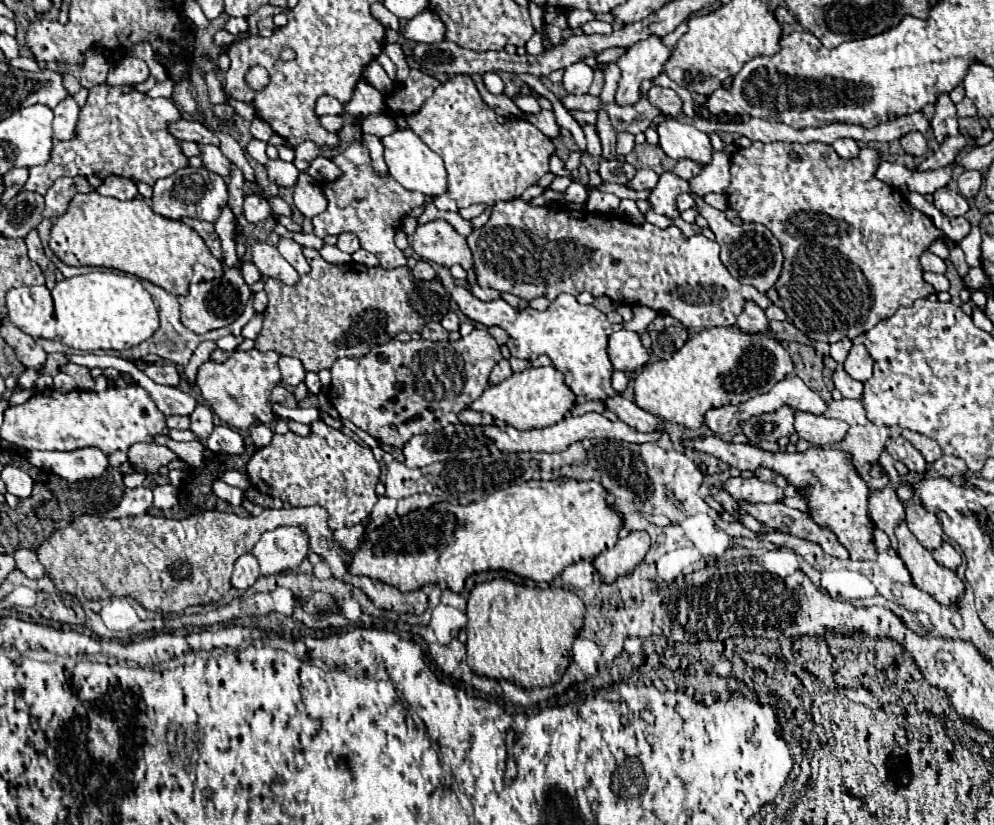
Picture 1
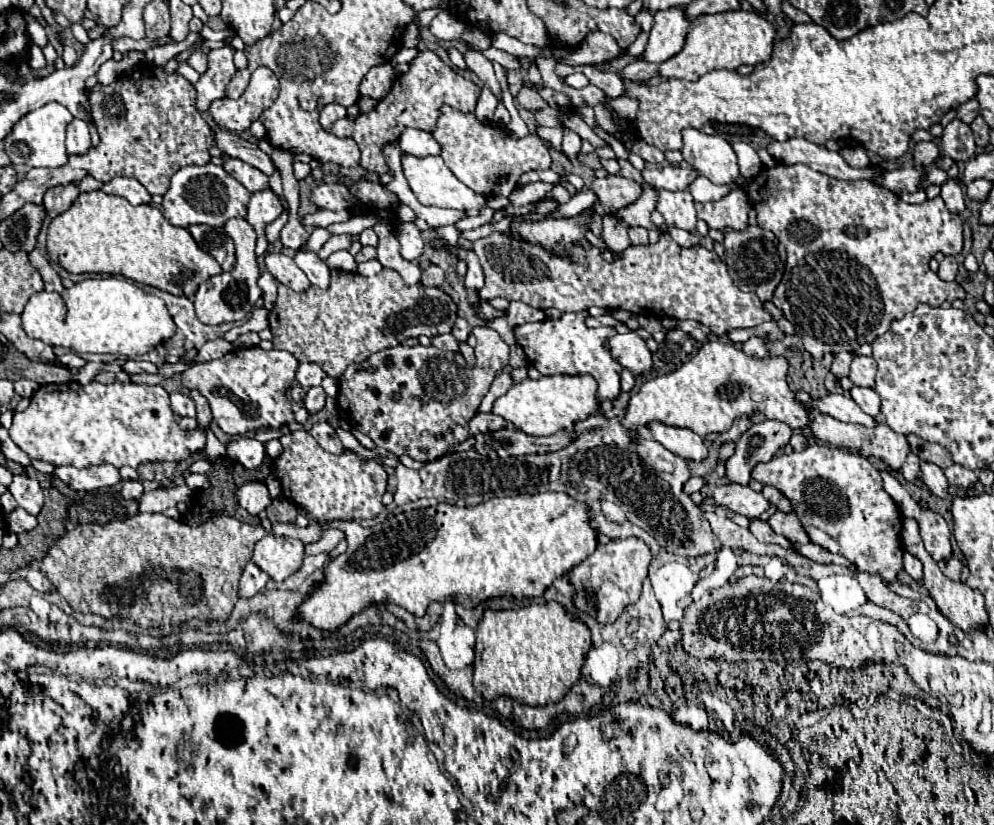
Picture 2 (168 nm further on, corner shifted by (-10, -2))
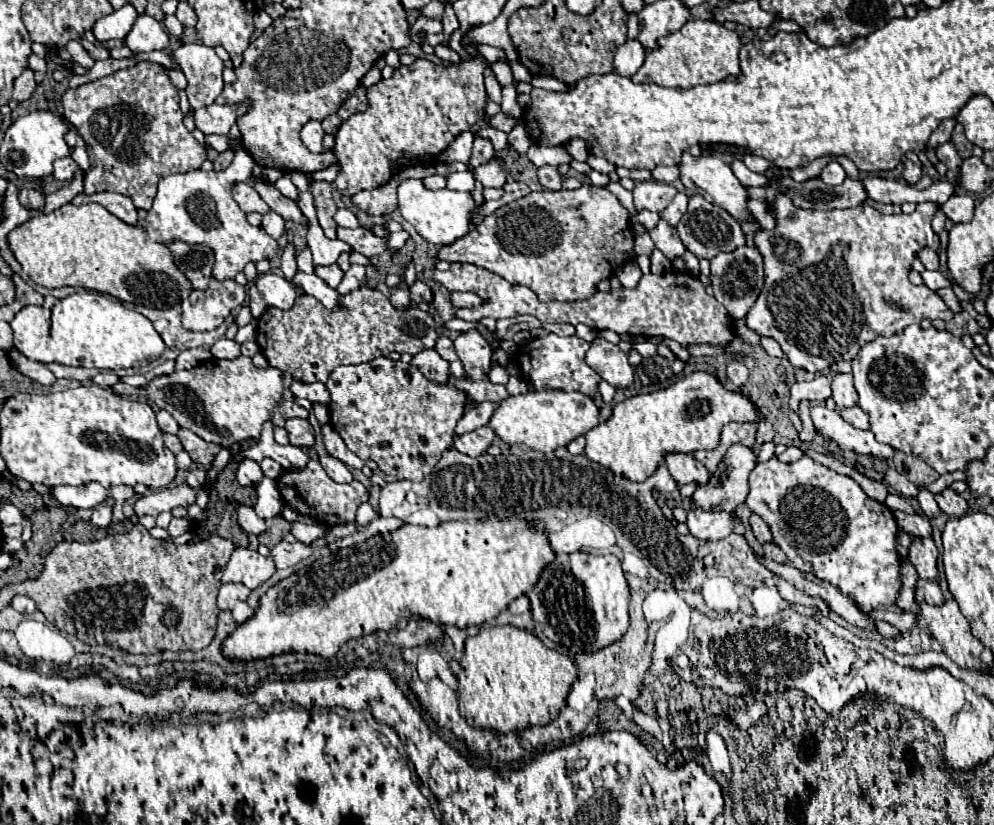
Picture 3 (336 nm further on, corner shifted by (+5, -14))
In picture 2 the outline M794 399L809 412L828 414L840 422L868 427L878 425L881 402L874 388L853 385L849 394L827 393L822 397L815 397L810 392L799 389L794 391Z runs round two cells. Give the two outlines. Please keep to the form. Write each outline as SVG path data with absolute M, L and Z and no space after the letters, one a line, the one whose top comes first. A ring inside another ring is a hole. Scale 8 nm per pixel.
M853 385L850 388L849 395L865 414L876 418L880 415L880 396L875 392L874 388Z
M799 389L794 391L794 399L804 405L809 412L828 414L840 422L868 427L878 425L878 419L865 414L849 394L827 393L826 396L815 397L810 392Z

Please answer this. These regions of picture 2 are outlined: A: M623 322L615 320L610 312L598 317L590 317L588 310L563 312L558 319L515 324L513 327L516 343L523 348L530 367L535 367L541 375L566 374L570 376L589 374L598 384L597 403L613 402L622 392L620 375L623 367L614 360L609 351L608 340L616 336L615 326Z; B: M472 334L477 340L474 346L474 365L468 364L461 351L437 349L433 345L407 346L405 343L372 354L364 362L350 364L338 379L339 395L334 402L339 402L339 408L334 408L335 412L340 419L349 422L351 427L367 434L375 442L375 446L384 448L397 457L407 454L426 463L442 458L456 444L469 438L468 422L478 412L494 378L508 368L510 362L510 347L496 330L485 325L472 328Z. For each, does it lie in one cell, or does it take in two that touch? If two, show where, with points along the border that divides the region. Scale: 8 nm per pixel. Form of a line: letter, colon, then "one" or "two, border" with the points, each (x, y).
A: two, border (589, 316), (585, 321), (590, 326), (613, 327)
B: one

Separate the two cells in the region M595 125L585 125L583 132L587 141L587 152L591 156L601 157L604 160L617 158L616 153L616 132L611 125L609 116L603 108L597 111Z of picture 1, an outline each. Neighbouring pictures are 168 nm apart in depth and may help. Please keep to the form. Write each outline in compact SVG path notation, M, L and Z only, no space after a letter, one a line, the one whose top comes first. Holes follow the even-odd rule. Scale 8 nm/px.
M603 108L597 111L597 121L595 122L595 129L601 139L602 153L600 157L604 160L613 160L617 158L616 153L616 132L611 125L609 116Z
M585 125L583 129L583 132L585 133L586 141L587 141L587 152L591 156L597 156L600 157L602 153L602 147L601 147L601 139L599 139L599 136L597 134L597 131L595 129L595 125Z

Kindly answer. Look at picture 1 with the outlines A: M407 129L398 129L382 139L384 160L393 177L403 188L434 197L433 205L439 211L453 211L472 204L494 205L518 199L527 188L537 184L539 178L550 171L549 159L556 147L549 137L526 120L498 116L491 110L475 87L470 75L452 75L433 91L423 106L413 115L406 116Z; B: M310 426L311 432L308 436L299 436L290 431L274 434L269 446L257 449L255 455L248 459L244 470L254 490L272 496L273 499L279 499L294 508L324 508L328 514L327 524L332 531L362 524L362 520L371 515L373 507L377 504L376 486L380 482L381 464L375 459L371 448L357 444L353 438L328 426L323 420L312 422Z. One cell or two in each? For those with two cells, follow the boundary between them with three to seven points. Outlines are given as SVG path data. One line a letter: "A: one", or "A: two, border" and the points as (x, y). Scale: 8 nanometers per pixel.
A: two, border (408, 128), (442, 160), (446, 174), (446, 189), (443, 194), (434, 197)
B: one

